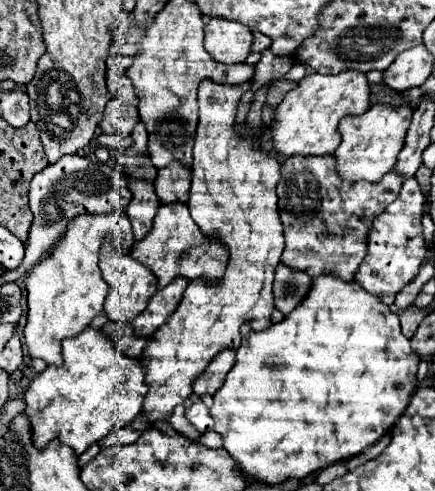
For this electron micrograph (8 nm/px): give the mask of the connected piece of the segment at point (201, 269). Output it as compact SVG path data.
M182 202L160 204L158 214L152 220L152 230L134 244L132 252L148 268L152 268L158 278L158 288L164 288L176 276L184 276L188 280L204 276L210 282L216 282L216 278L224 274L230 258L228 246L216 238L208 238L206 234L202 234L200 226L192 220L190 210Z

